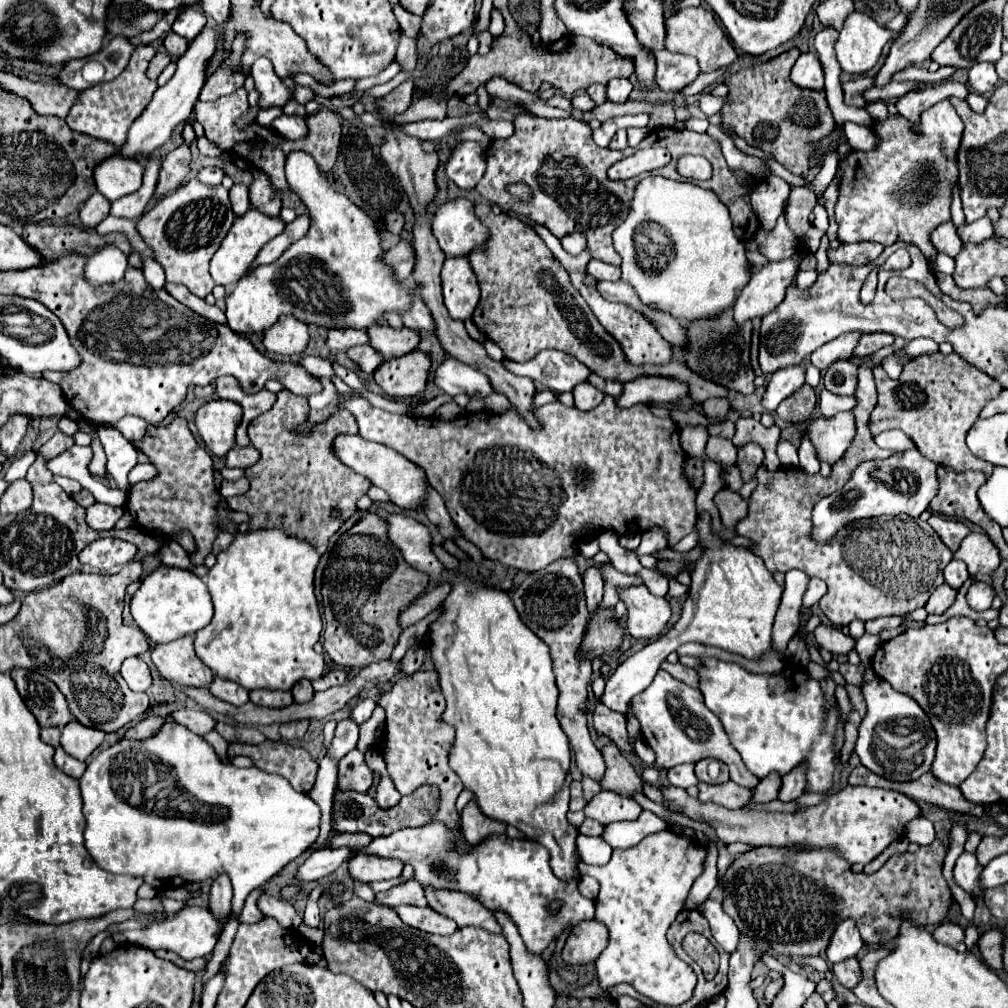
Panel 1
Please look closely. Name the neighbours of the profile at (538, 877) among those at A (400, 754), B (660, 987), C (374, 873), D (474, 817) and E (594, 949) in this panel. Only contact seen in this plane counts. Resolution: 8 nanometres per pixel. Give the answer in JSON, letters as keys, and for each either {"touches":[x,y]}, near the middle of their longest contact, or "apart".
{"A":{"touches":[445,824]},"B":{"touches":[595,909]},"C":{"touches":[379,856]},"D":{"touches":[480,840]},"E":{"touches":[582,922]}}

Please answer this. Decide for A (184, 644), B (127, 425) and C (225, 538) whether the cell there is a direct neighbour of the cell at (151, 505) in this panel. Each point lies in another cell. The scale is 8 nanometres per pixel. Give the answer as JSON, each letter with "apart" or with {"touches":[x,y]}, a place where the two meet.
{"A":"apart","B":{"touches":[143,436]},"C":{"touches":[213,542]}}

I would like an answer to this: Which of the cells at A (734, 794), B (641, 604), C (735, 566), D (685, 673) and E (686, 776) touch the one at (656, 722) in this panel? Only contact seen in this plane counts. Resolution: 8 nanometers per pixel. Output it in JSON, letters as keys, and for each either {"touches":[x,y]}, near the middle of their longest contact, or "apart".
{"A":{"touches":[740,785]},"B":"apart","C":{"touches":[648,686]},"D":{"touches":[678,679]},"E":{"touches":[676,765]}}

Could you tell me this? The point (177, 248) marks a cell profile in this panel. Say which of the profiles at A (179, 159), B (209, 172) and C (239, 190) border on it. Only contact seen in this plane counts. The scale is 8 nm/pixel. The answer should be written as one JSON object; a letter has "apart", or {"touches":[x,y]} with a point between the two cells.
{"A":{"touches":[171,191]},"B":{"touches":[207,183]},"C":{"touches":[231,205]}}

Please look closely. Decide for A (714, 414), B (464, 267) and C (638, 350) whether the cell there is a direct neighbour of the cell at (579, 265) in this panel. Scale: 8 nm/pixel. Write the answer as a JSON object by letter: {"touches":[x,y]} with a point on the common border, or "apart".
{"A":"apart","B":"apart","C":{"touches":[577,271]}}

